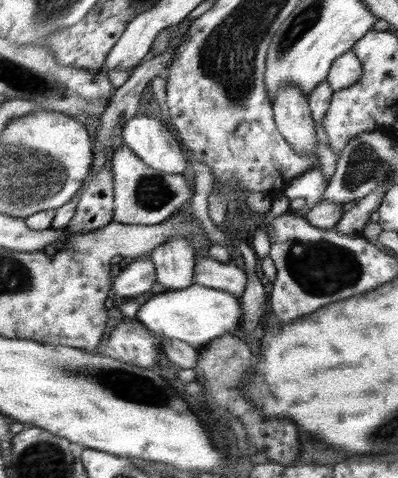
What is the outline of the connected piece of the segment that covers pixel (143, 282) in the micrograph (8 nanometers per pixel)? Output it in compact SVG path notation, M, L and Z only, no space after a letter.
M136 260L133 263L130 263L124 266L122 273L120 273L116 280L114 281L112 287L118 297L134 297L134 295L142 295L146 291L150 291L150 287L157 282L155 265L152 260Z

